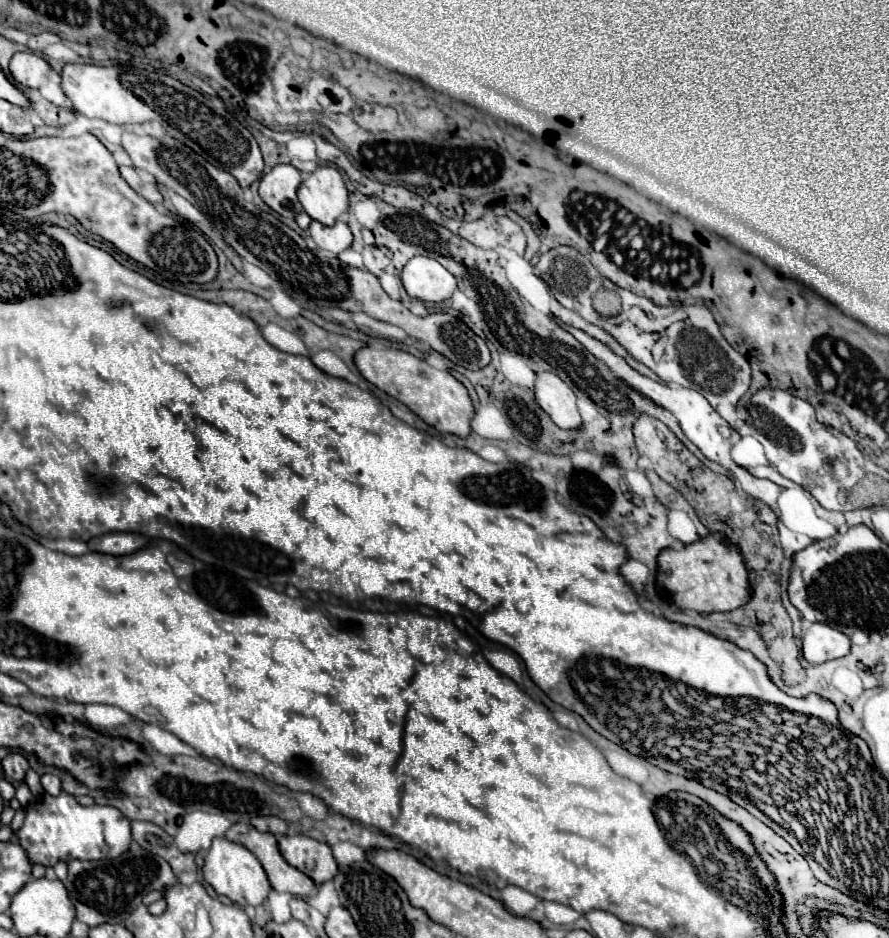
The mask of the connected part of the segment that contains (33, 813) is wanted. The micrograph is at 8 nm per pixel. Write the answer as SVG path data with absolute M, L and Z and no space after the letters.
M61 791L57 797L43 793L27 807L25 823L19 829L19 843L27 851L31 863L55 865L57 861L73 861L73 859L111 859L119 857L129 849L131 843L131 827L129 819L123 817L119 809L111 805L93 805L83 807L77 799Z

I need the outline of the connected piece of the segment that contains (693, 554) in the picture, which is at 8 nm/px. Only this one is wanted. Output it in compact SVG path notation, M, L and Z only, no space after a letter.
M711 533L697 543L683 545L679 551L663 549L659 555L659 573L663 573L671 601L679 609L695 609L699 613L733 611L743 607L751 597L749 573L741 551L719 533Z

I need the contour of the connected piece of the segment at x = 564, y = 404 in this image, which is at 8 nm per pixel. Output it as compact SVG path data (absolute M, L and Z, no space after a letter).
M541 371L535 375L535 399L561 429L577 429L581 425L577 397L573 389L555 373Z

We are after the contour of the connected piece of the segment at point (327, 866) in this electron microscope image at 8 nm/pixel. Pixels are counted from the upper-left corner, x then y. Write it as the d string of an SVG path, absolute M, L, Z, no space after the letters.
M281 835L279 849L289 865L301 869L317 885L331 881L337 873L337 863L327 843L315 841L307 835Z

